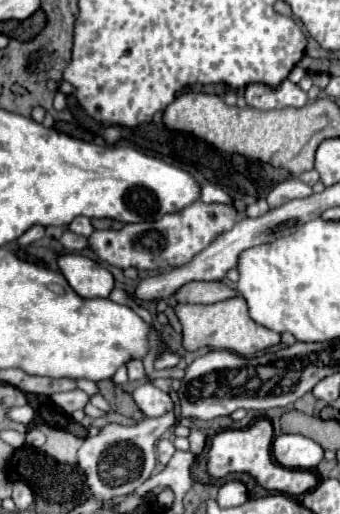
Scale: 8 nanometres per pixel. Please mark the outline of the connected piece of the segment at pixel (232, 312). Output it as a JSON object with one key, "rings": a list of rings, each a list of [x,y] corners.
{"rings":[[[241,295],[219,301],[219,303],[211,303],[211,305],[175,305],[175,315],[179,317],[181,327],[183,327],[181,339],[183,339],[185,351],[211,347],[211,349],[227,349],[241,357],[253,357],[257,351],[281,343],[275,331],[257,325],[247,315],[247,303]]]}

